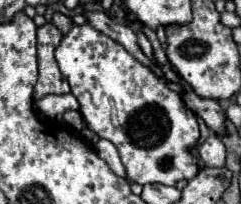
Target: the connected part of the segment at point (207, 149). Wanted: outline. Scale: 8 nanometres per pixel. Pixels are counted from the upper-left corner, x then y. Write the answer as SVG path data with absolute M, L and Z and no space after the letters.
M209 135L199 147L199 155L207 167L223 167L225 165L225 145L217 135Z

